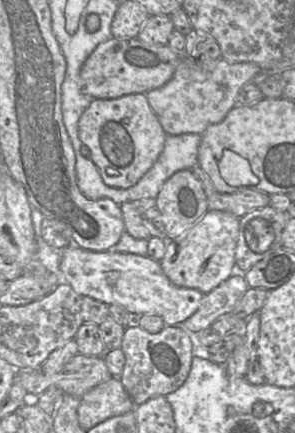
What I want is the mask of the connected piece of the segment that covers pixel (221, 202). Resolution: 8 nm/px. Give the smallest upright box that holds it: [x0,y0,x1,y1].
[190,164,270,219]

